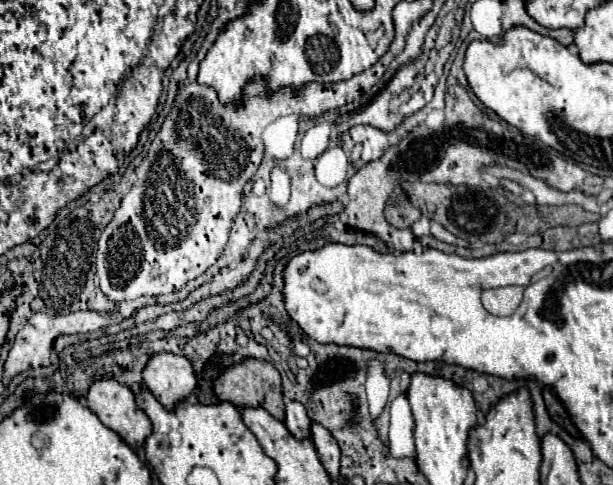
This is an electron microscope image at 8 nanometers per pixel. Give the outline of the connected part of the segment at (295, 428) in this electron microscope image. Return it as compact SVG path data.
M288 402L286 406L286 428L290 430L290 434L296 440L306 440L310 438L310 424L312 420L308 418L304 406L300 406L300 402Z

